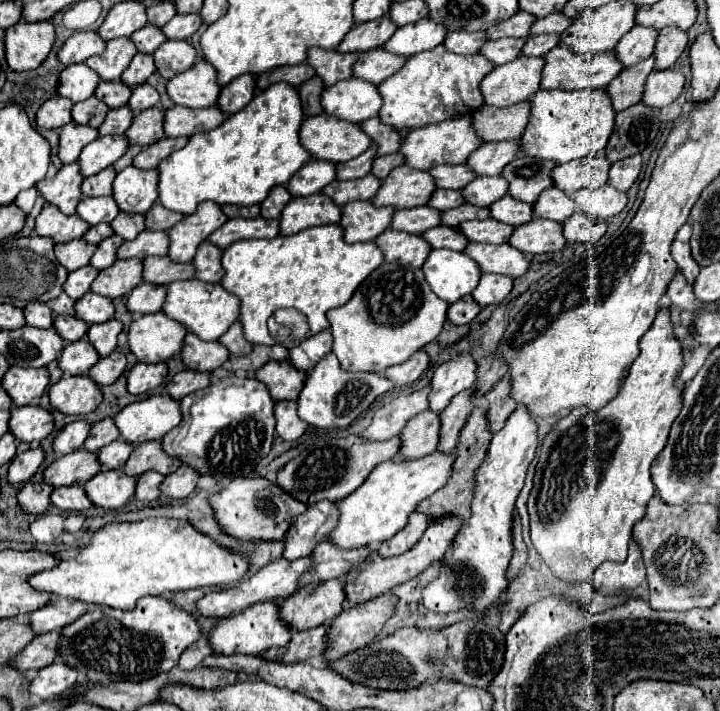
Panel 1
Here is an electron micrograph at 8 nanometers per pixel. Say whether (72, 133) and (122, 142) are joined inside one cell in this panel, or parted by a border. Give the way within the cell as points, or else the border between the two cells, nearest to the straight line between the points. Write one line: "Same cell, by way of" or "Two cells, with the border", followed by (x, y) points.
Two cells, with the border (78, 162), (82, 149), (89, 142), (94, 141), (94, 139), (97, 139), (99, 136)

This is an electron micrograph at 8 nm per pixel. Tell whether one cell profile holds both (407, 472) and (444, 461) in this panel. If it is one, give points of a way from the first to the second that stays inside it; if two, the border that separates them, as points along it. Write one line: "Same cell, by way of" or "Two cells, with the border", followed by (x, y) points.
Same cell, by way of (419, 470), (441, 465)

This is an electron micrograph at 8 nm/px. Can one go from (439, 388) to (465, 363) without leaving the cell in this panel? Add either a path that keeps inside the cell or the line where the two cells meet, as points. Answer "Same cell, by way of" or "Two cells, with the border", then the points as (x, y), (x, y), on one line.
Same cell, by way of (443, 384)

